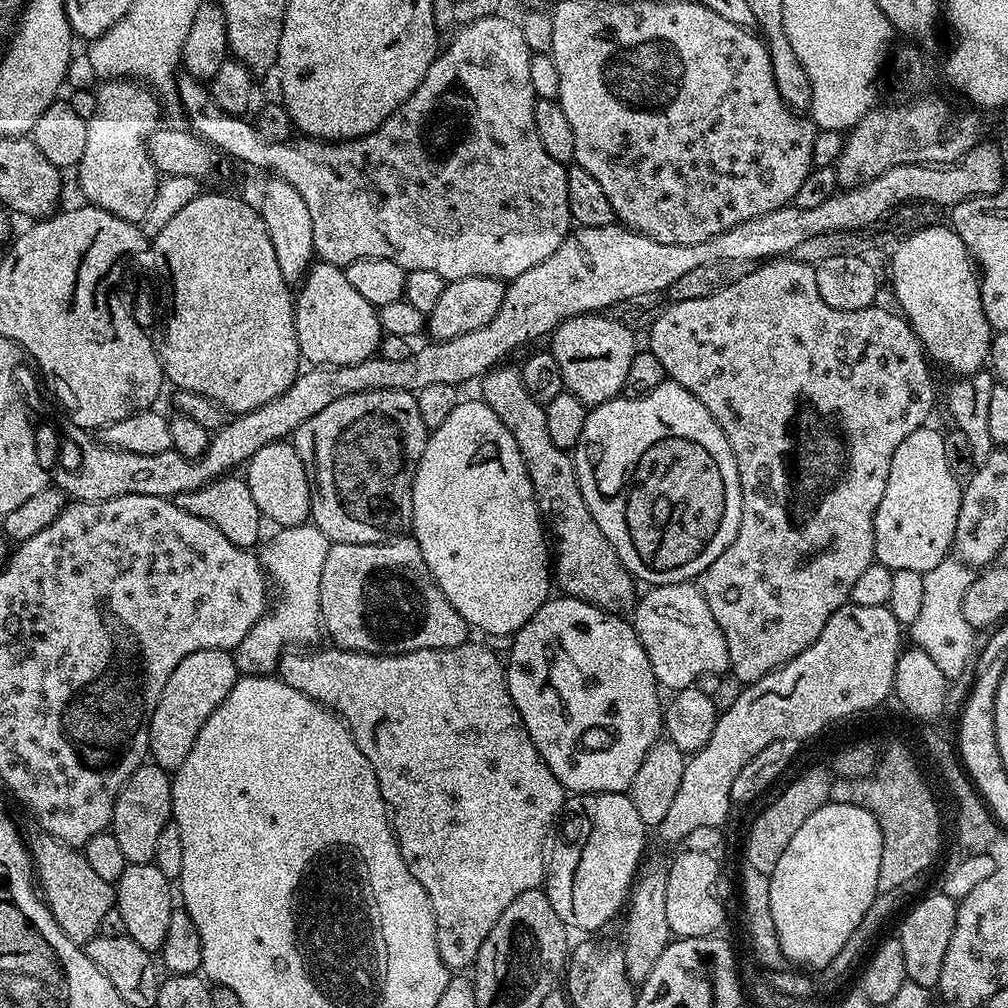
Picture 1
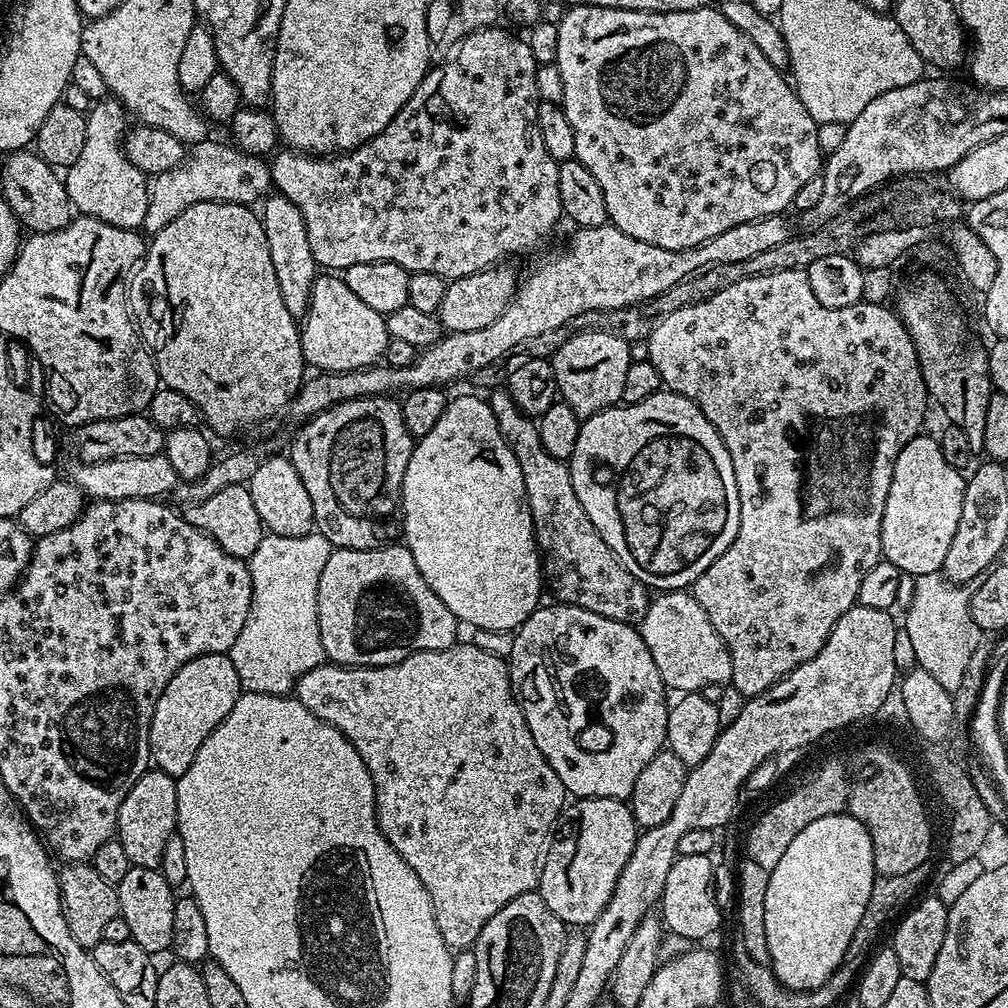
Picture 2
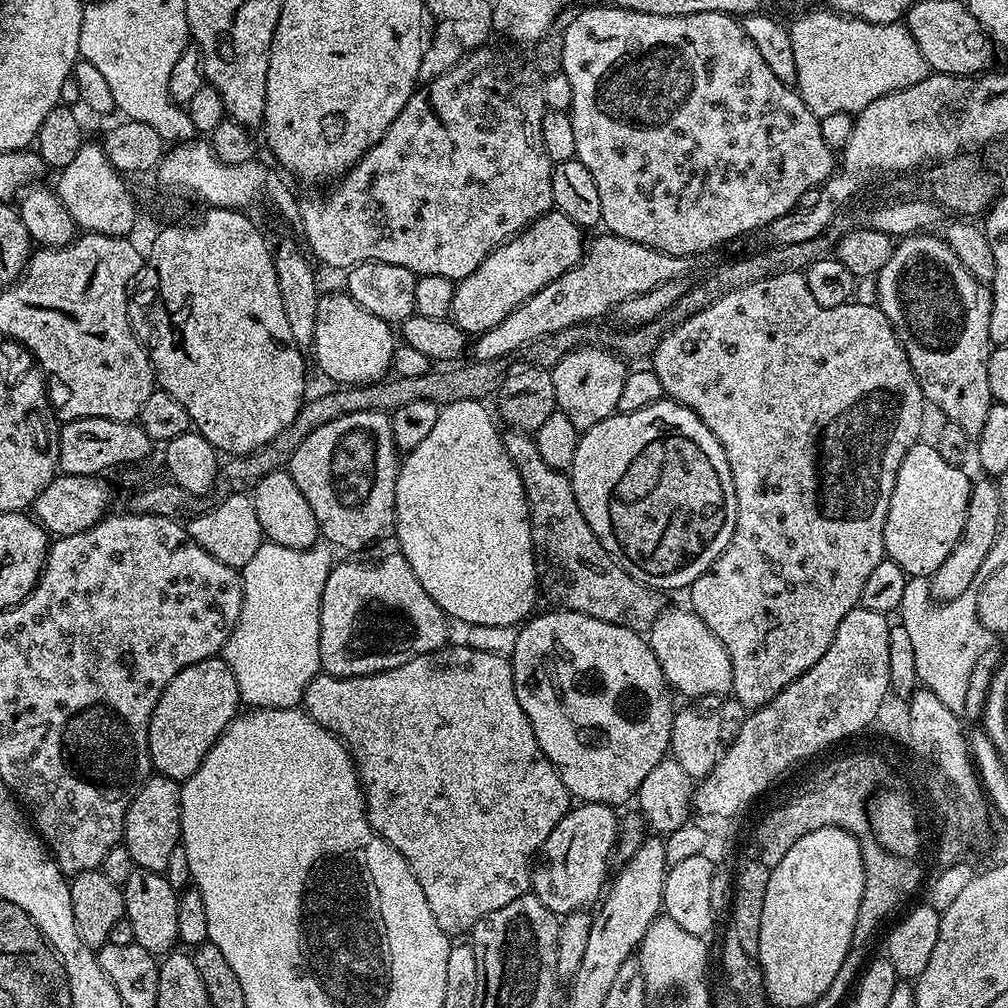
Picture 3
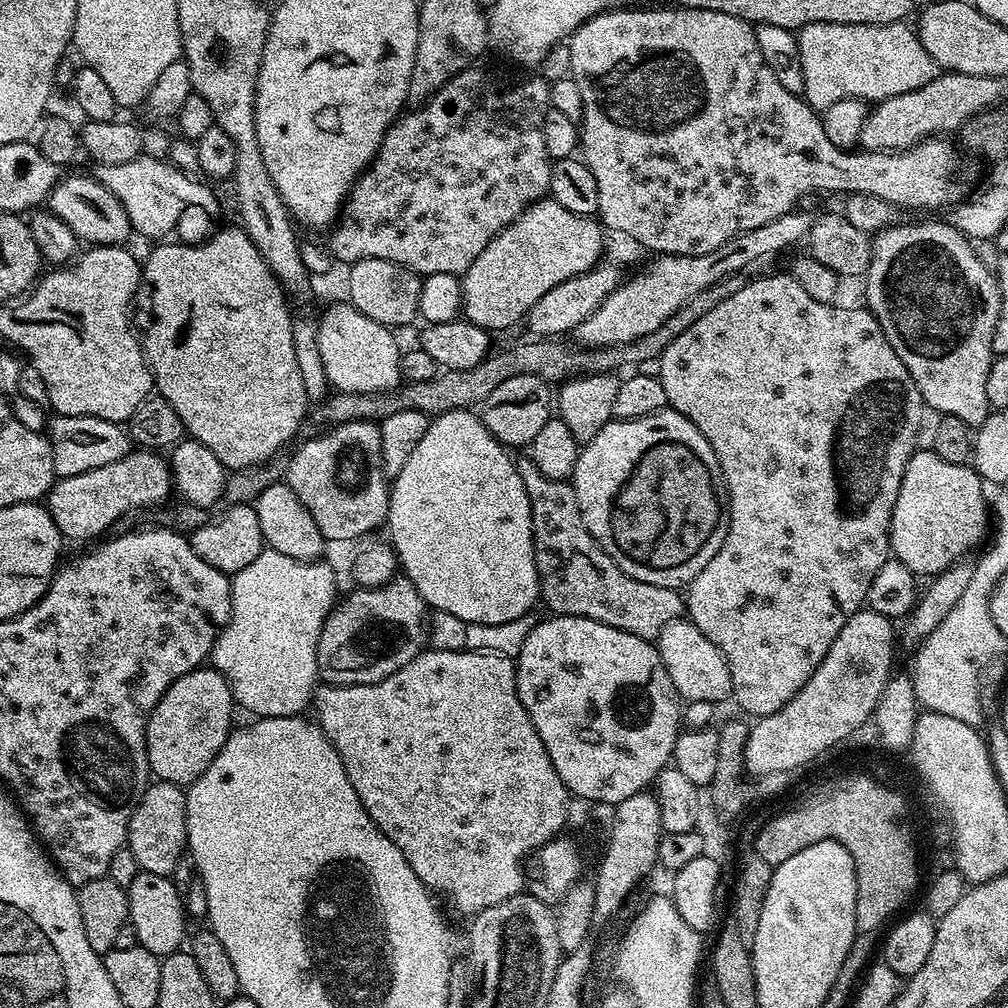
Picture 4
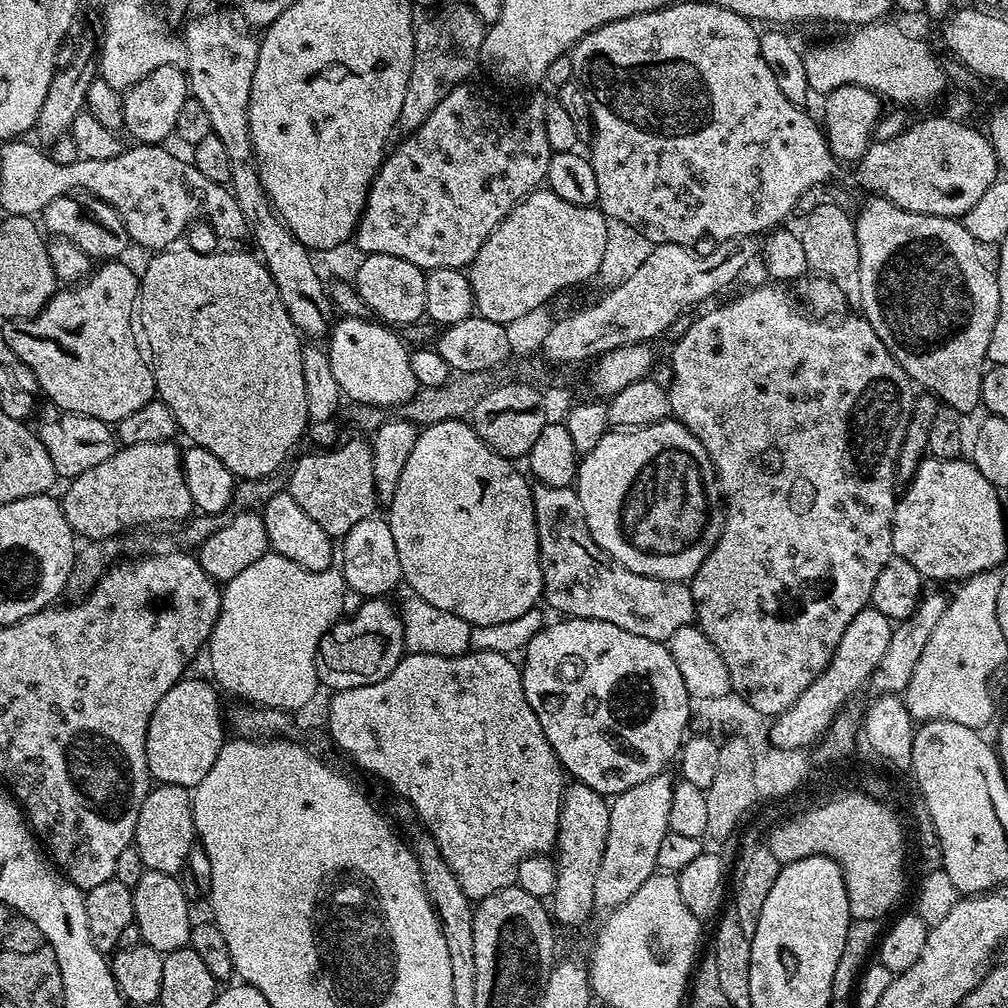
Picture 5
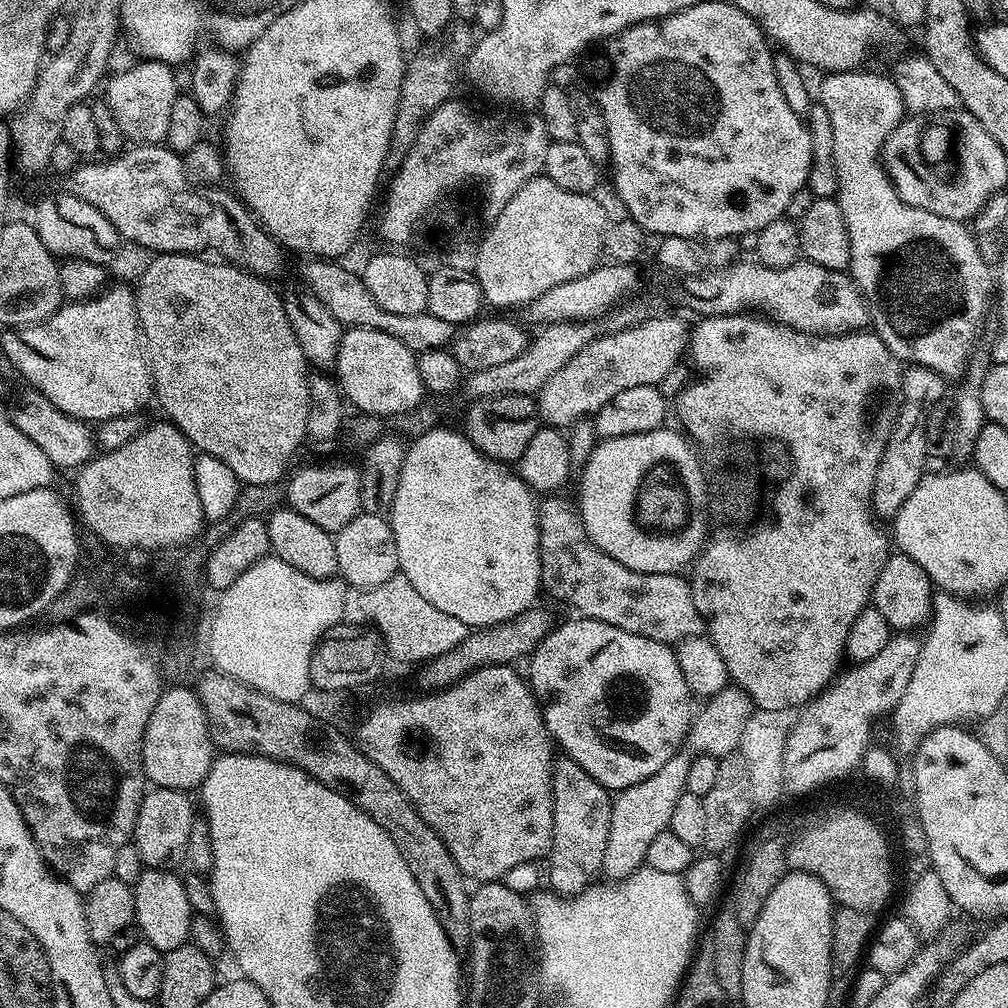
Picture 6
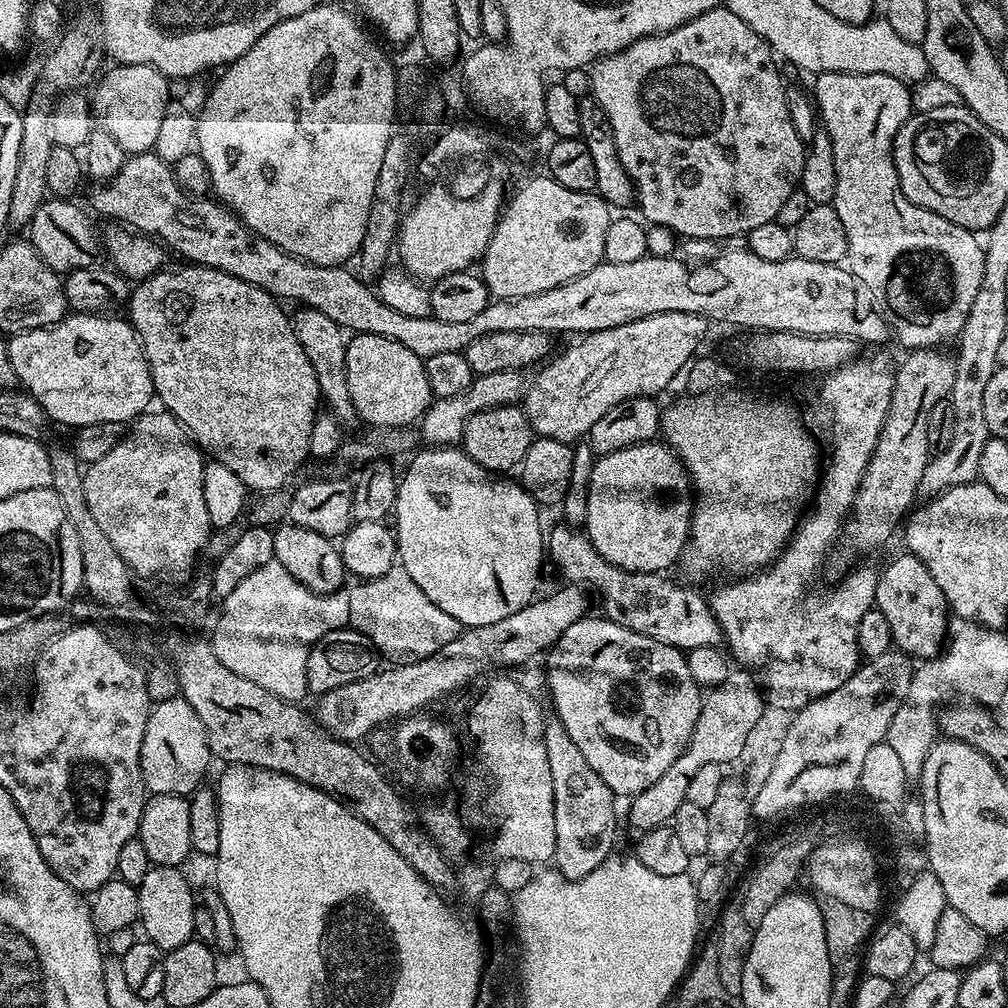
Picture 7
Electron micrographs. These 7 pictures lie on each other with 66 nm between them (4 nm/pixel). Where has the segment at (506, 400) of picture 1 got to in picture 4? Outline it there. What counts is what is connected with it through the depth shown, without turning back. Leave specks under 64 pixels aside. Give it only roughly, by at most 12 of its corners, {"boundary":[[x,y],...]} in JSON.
{"boundary":[[528,454],[538,596],[650,641],[677,589],[630,578],[582,522],[568,480]]}

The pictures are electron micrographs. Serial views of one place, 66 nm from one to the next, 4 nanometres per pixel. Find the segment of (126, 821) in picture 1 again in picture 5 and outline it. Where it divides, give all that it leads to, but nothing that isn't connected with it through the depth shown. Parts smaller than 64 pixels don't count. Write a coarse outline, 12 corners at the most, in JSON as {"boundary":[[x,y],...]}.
{"boundary":[[149,788],[134,846],[149,872],[185,871],[197,843],[192,794]]}

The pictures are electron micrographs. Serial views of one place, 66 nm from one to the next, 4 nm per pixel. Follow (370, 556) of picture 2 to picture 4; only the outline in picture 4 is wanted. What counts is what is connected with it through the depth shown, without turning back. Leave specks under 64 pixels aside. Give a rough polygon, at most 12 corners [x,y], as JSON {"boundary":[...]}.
{"boundary":[[408,579],[353,589],[318,638],[325,684],[382,682],[425,651]]}

